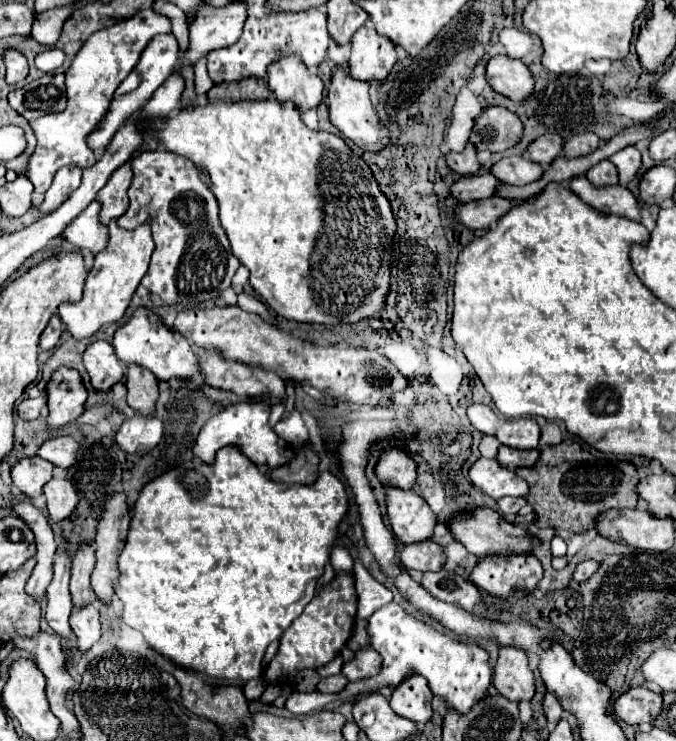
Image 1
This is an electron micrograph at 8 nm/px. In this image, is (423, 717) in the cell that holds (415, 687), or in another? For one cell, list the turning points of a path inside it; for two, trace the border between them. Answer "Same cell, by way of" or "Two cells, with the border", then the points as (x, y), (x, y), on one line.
Same cell, by way of (420, 699)

